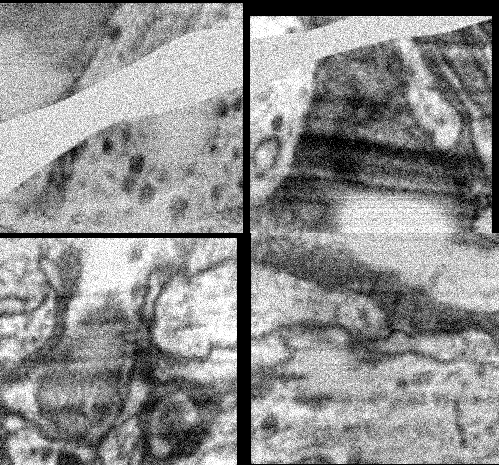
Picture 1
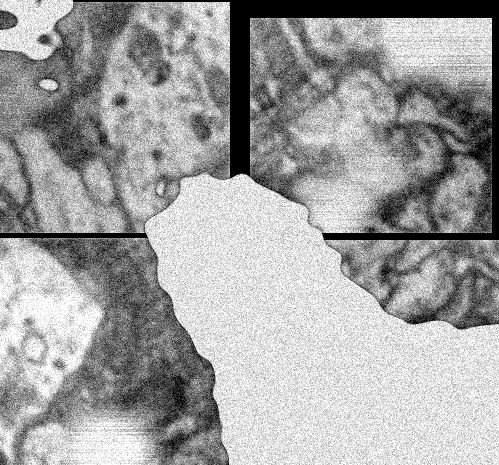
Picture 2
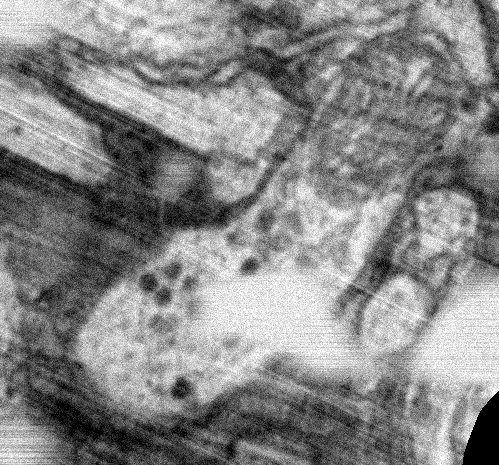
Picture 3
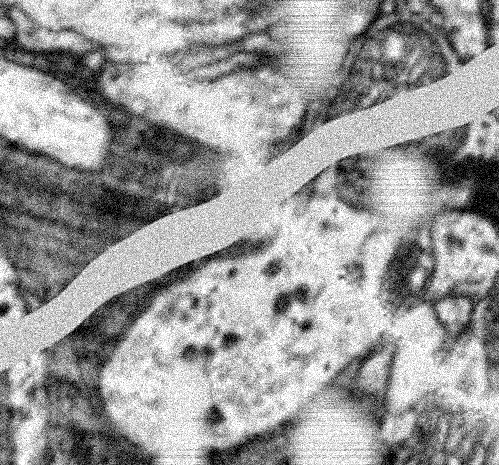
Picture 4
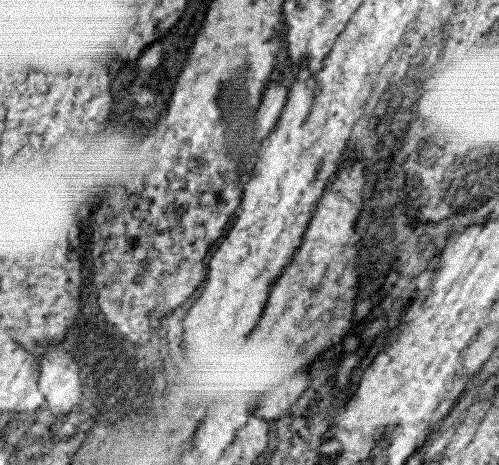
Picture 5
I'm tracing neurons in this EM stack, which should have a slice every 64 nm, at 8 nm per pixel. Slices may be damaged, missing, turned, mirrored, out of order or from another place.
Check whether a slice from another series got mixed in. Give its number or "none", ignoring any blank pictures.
5

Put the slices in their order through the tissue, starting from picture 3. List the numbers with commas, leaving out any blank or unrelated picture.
3, 4, 1, 2

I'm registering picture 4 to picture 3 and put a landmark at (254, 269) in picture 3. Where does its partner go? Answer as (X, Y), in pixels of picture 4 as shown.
(288, 301)

